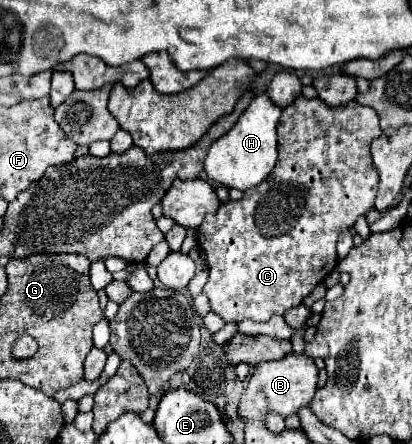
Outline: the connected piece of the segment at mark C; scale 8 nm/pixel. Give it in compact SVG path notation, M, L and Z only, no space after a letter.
M300 96L282 110L278 124L278 166L274 166L270 178L262 186L248 190L242 200L220 204L218 212L206 214L198 228L198 246L208 264L208 282L202 292L208 296L214 314L228 324L242 320L268 322L274 314L284 314L300 306L314 286L324 282L336 268L338 236L374 206L378 170L372 162L370 142L382 134L378 122L378 114L356 100L332 108L320 98L308 100Z

